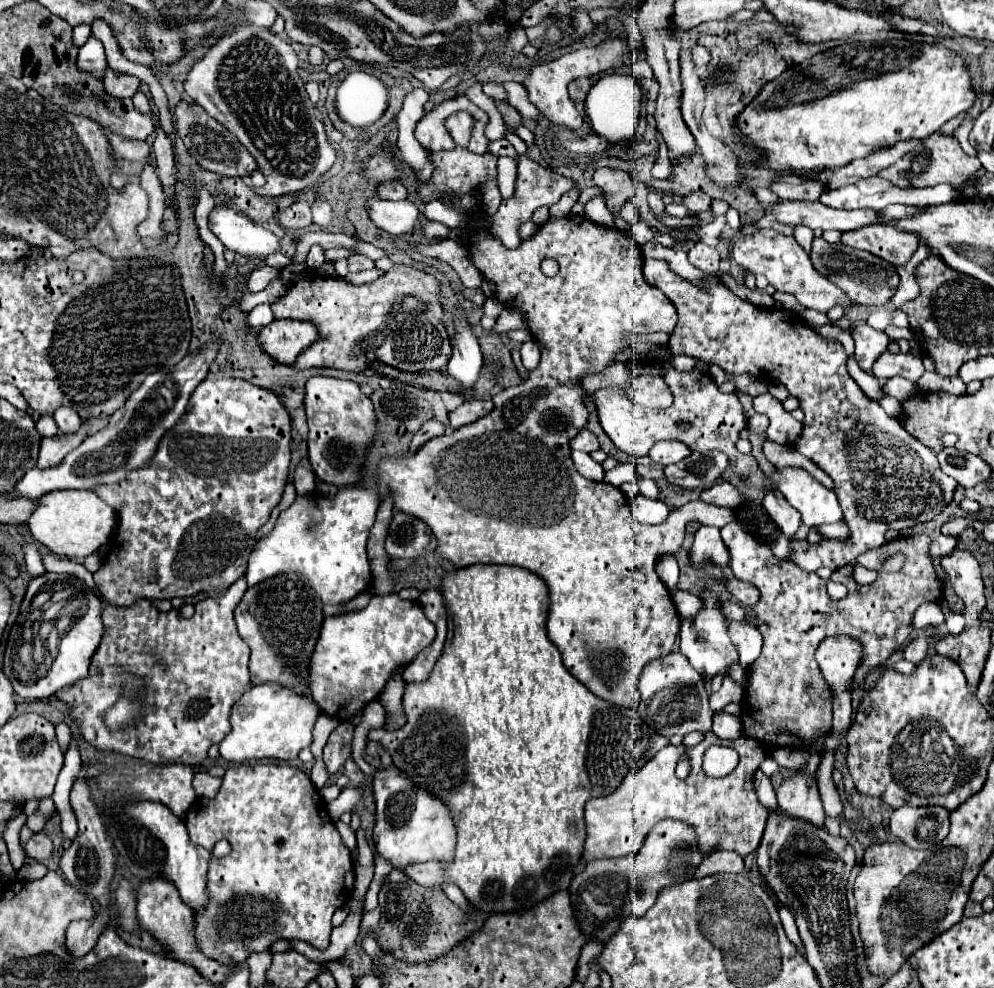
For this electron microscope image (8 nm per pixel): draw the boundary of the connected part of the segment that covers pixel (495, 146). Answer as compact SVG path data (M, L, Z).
M504 138L500 140L494 140L488 144L488 150L496 156L510 156L510 158L516 158L518 160L518 180L516 180L516 194L510 198L510 200L502 200L498 212L492 216L492 228L490 232L494 236L498 236L506 248L516 248L520 242L520 236L518 236L518 224L524 224L532 218L532 212L538 208L538 206L552 206L560 200L560 196L564 192L568 192L570 188L574 188L574 180L568 180L564 176L558 176L554 174L550 168L542 168L538 162L530 160L526 154L524 156L518 156L514 146L508 144Z

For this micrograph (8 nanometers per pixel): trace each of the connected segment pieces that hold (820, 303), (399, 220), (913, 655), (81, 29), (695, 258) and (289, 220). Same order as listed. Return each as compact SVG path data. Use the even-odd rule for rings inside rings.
M772 228L762 230L758 236L740 236L732 246L732 258L756 276L766 276L768 282L776 286L776 290L794 294L796 300L806 308L828 312L834 304L842 304L844 308L852 306L850 300L846 300L844 292L812 266L808 252L792 236L782 236Z
M370 198L366 204L366 214L374 222L376 228L386 230L388 234L412 234L414 230L420 230L420 210L414 202L402 200L402 202L388 202L380 198Z
M924 634L916 636L914 640L910 640L910 644L904 648L904 660L922 662L924 656L926 656L926 650L928 650L928 642L930 642L930 638L924 636Z
M76 26L74 30L72 30L72 44L74 46L84 46L86 44L86 40L90 38L90 26Z
M696 242L688 250L688 260L700 270L718 270L720 256L718 256L716 248L712 248L712 246L704 244L704 242Z
M294 202L292 206L288 206L282 214L280 214L280 224L290 228L290 230L304 230L308 226L312 226L312 212L310 212L310 204L308 202Z

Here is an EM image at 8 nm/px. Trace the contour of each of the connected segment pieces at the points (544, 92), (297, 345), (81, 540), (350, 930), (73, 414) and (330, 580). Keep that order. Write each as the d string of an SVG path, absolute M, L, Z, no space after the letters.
M612 38L606 40L594 48L582 48L576 50L572 54L566 54L554 62L548 64L540 64L536 66L526 80L522 82L524 88L528 90L528 96L532 100L532 104L554 124L562 124L566 128L580 128L582 126L582 116L578 114L576 106L572 104L572 100L568 98L568 84L580 76L592 76L592 74L600 74L612 66L622 66L622 64L632 64L632 58L628 56L630 46L628 40L620 40L620 38Z
M274 320L258 332L262 352L278 364L292 364L298 354L316 340L316 328L310 322Z
M52 490L38 498L34 512L28 518L32 536L50 552L72 560L84 560L110 540L116 526L116 512L102 502L92 490Z
M362 912L350 914L342 926L332 928L332 940L330 946L326 950L318 950L318 962L326 962L326 960L340 960L346 950L350 950L356 944L356 936L360 932L360 922L362 922Z
M62 406L62 408L58 408L58 410L54 412L54 420L56 420L58 430L60 430L62 434L66 434L66 432L76 432L76 430L80 428L80 424L82 424L78 412L72 410L72 408L66 408L66 406Z
M342 488L336 492L334 498L322 496L320 492L312 492L308 496L296 496L294 504L280 512L274 528L264 536L264 540L260 538L254 550L250 552L248 572L246 572L248 586L254 586L282 572L300 572L308 576L310 586L318 592L324 604L342 604L352 600L360 592L368 590L372 580L372 572L370 572L370 564L366 556L366 540L376 520L378 506L380 506L380 496L372 488Z

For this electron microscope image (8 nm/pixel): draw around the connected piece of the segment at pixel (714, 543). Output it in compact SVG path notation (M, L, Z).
M700 526L694 534L694 542L688 552L688 558L694 566L712 564L718 568L728 568L730 554L728 554L728 548L720 536L720 528Z

